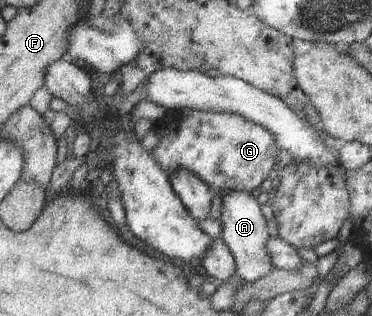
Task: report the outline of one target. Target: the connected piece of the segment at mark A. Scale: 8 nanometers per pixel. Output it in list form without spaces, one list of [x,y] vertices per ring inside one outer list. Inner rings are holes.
[[[235,190],[230,194],[225,194],[221,200],[221,236],[236,259],[237,278],[247,282],[256,282],[275,269],[266,248],[271,239],[267,219],[261,211],[261,205],[257,203],[257,198],[251,195],[251,192]]]

